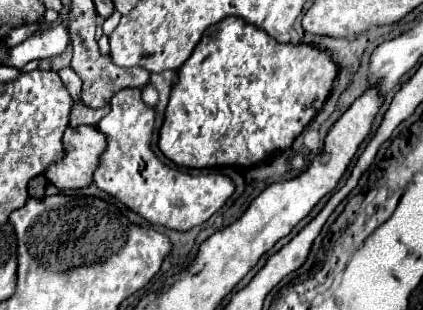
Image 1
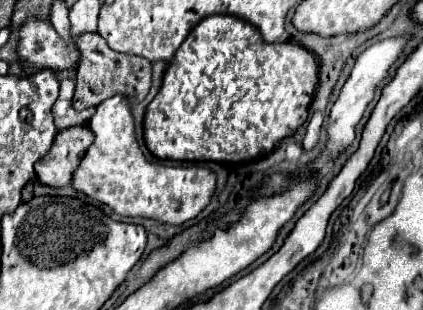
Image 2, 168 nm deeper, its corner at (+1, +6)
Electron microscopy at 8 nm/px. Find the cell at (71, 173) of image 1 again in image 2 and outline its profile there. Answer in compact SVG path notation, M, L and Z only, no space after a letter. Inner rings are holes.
M73 126L57 132L51 150L35 164L37 182L53 188L67 186L83 154L93 144L93 138L87 126Z

